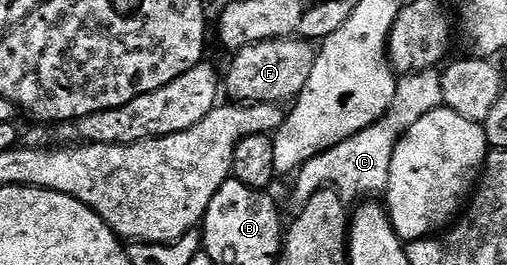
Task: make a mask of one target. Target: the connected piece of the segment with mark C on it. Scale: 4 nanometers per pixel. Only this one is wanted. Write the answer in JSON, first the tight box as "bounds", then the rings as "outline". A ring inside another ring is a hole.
{"bounds":[293,70,444,205],"outline":[[[440,70],[416,71],[413,75],[398,78],[395,97],[387,113],[383,113],[379,121],[355,133],[355,137],[336,143],[331,149],[319,153],[299,168],[295,175],[297,184],[293,187],[294,201],[297,205],[304,205],[307,201],[311,201],[316,191],[322,189],[332,189],[350,200],[351,198],[360,200],[362,197],[380,196],[389,186],[395,147],[399,145],[407,129],[411,129],[411,125],[415,125],[419,117],[427,117],[427,113],[442,106],[444,102]],[[360,195],[365,196],[360,197]]]}

